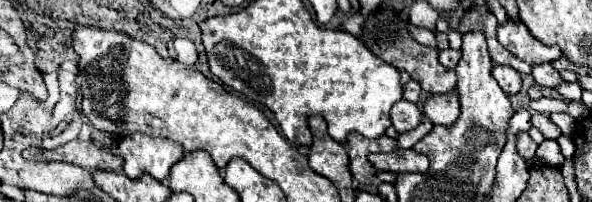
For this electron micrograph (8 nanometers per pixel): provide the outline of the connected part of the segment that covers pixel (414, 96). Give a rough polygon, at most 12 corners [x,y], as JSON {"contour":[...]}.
{"contour":[[417,82],[403,86],[403,98],[407,102],[417,102],[421,86]]}

